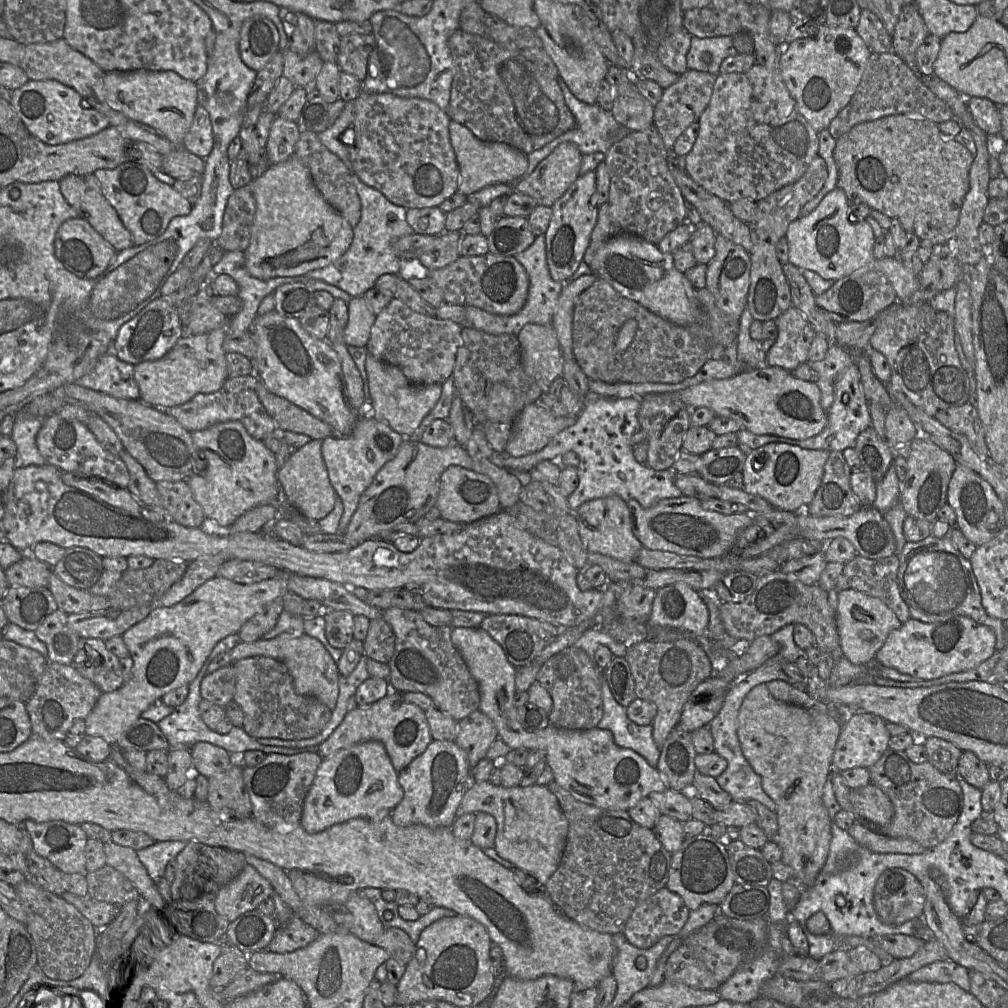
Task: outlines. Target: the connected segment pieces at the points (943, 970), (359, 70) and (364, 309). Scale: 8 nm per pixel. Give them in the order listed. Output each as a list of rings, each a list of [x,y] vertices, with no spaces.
[[[950,959],[927,964],[905,979],[912,982],[955,983],[965,991],[970,990],[970,971]]]
[[[350,34],[341,37],[337,64],[341,71],[363,81],[368,73],[369,57],[375,47],[373,34]]]
[[[352,297],[348,306],[348,323],[344,330],[344,340],[347,345],[366,347],[371,327],[374,324],[374,315],[363,297]]]

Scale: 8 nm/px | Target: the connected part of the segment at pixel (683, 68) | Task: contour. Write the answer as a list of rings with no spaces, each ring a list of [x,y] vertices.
[[[681,29],[662,39],[657,55],[665,67],[681,75],[688,70],[687,53],[690,46],[691,35],[685,29]]]

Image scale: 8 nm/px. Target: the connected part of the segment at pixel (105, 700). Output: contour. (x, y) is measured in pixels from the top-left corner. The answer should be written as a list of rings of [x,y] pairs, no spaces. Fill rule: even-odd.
[[[215,576],[199,586],[179,603],[153,609],[146,618],[131,626],[122,634],[133,660],[132,677],[112,692],[102,692],[91,712],[84,719],[85,732],[99,736],[111,746],[117,744],[121,734],[127,730],[141,713],[169,691],[188,685],[196,678],[212,650],[225,637],[237,634],[240,628],[266,604],[281,600],[288,592],[283,578],[269,578],[252,584],[239,584],[224,577]]]

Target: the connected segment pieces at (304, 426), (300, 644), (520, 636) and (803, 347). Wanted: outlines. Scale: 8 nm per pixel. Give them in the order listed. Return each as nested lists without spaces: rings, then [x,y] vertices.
[[[258,378],[256,391],[261,403],[263,404],[269,415],[274,419],[279,429],[304,434],[309,436],[313,440],[323,440],[327,437],[343,437],[338,436],[335,430],[329,424],[316,418],[304,409],[293,404],[292,402],[269,391],[269,389],[264,385],[262,379]]]
[[[281,633],[269,640],[260,638],[254,642],[241,641],[228,653],[231,657],[231,664],[254,656],[271,657],[283,662],[292,677],[294,688],[298,694],[318,699],[331,711],[335,708],[339,695],[340,674],[336,662],[316,638],[306,634]]]
[[[514,614],[487,615],[480,625],[502,647],[516,668],[533,663],[542,650],[559,635],[555,625]]]
[[[791,307],[774,321],[777,338],[767,353],[768,365],[792,371],[808,362],[808,352],[817,333],[805,315]]]

